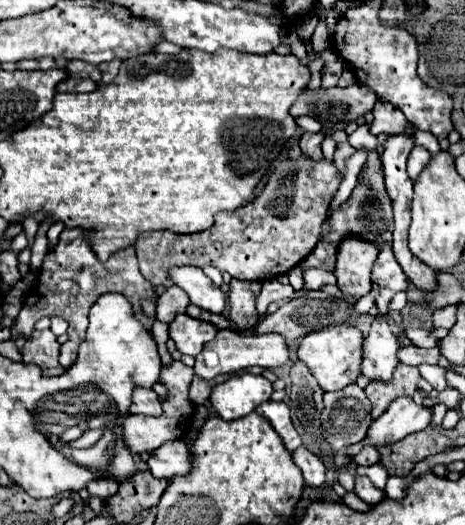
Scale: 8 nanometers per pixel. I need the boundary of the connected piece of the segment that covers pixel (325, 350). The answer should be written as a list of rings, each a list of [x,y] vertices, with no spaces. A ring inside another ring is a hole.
[[[327,325],[327,329],[317,329],[303,337],[297,355],[311,369],[323,391],[339,391],[349,383],[355,383],[361,375],[363,333],[355,325]]]

